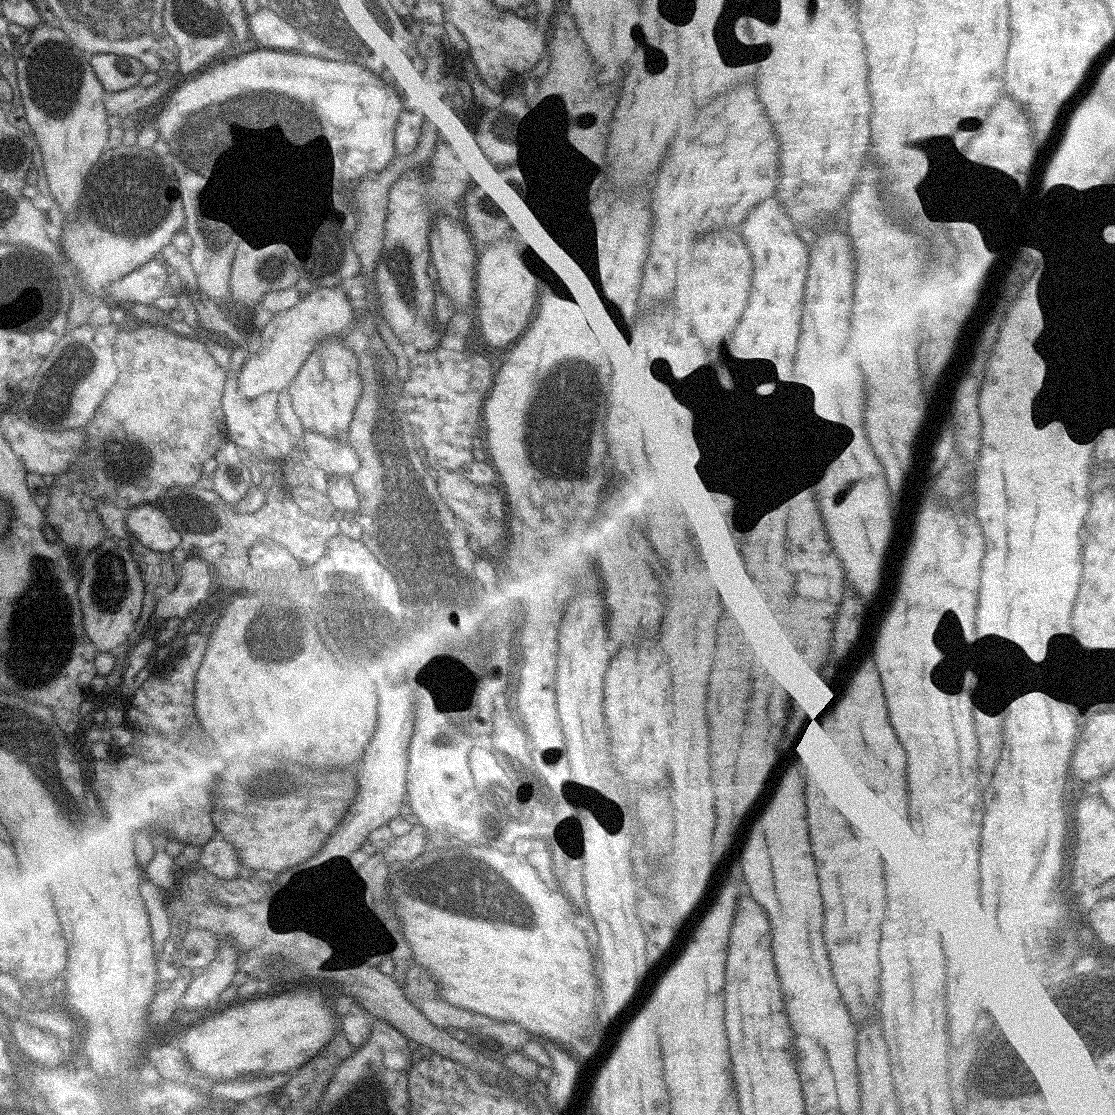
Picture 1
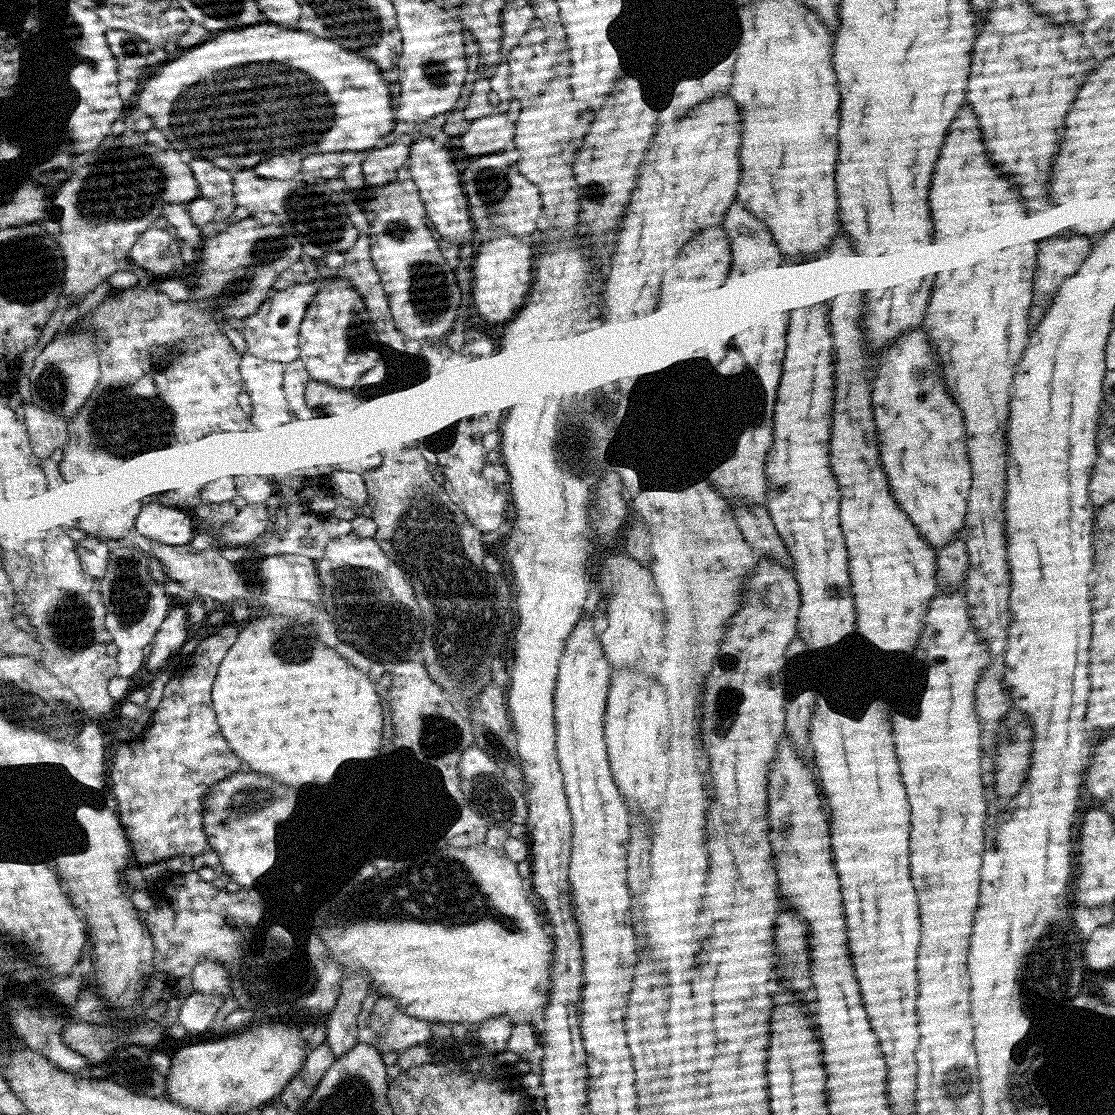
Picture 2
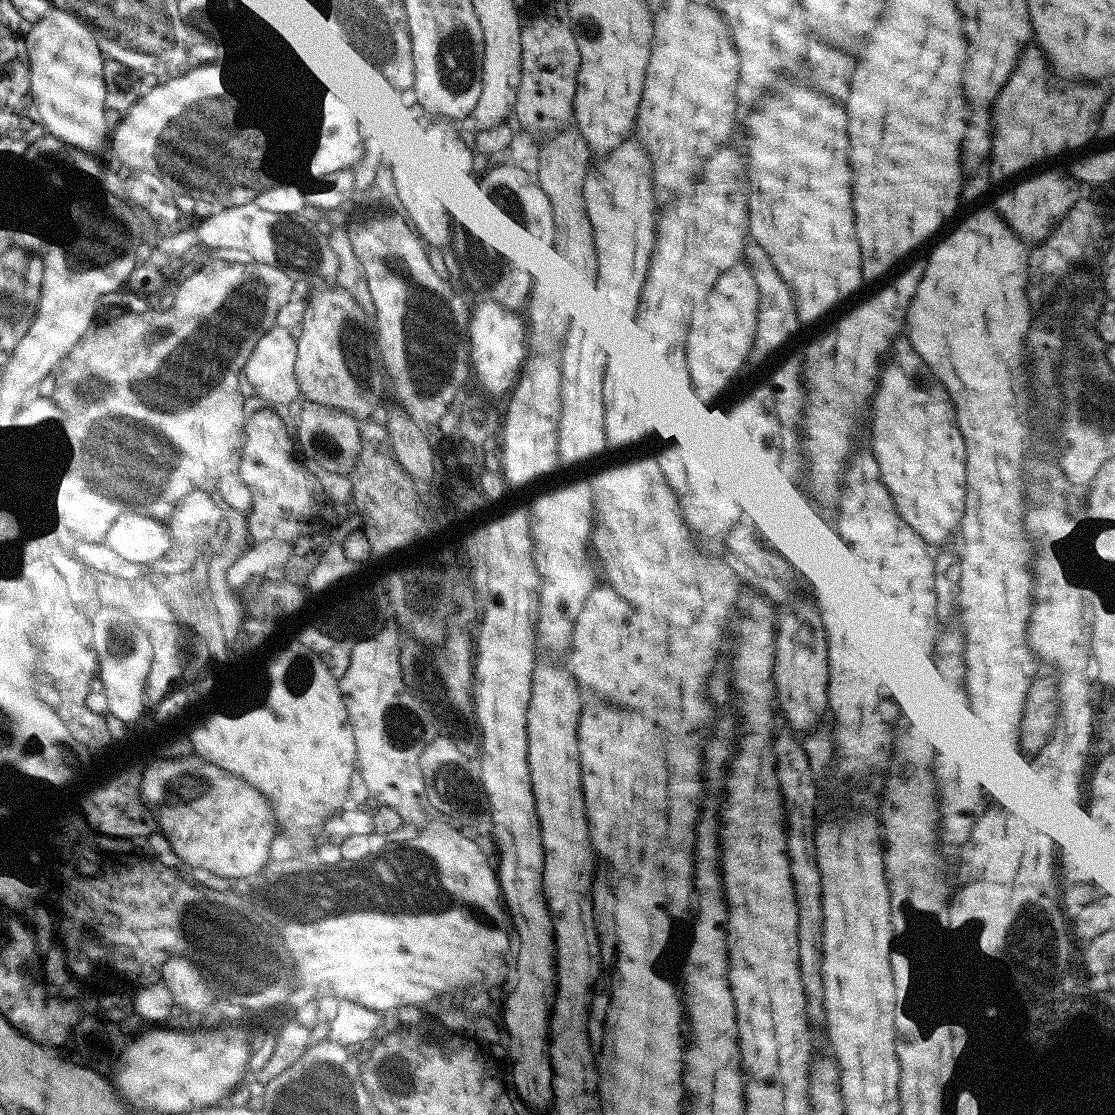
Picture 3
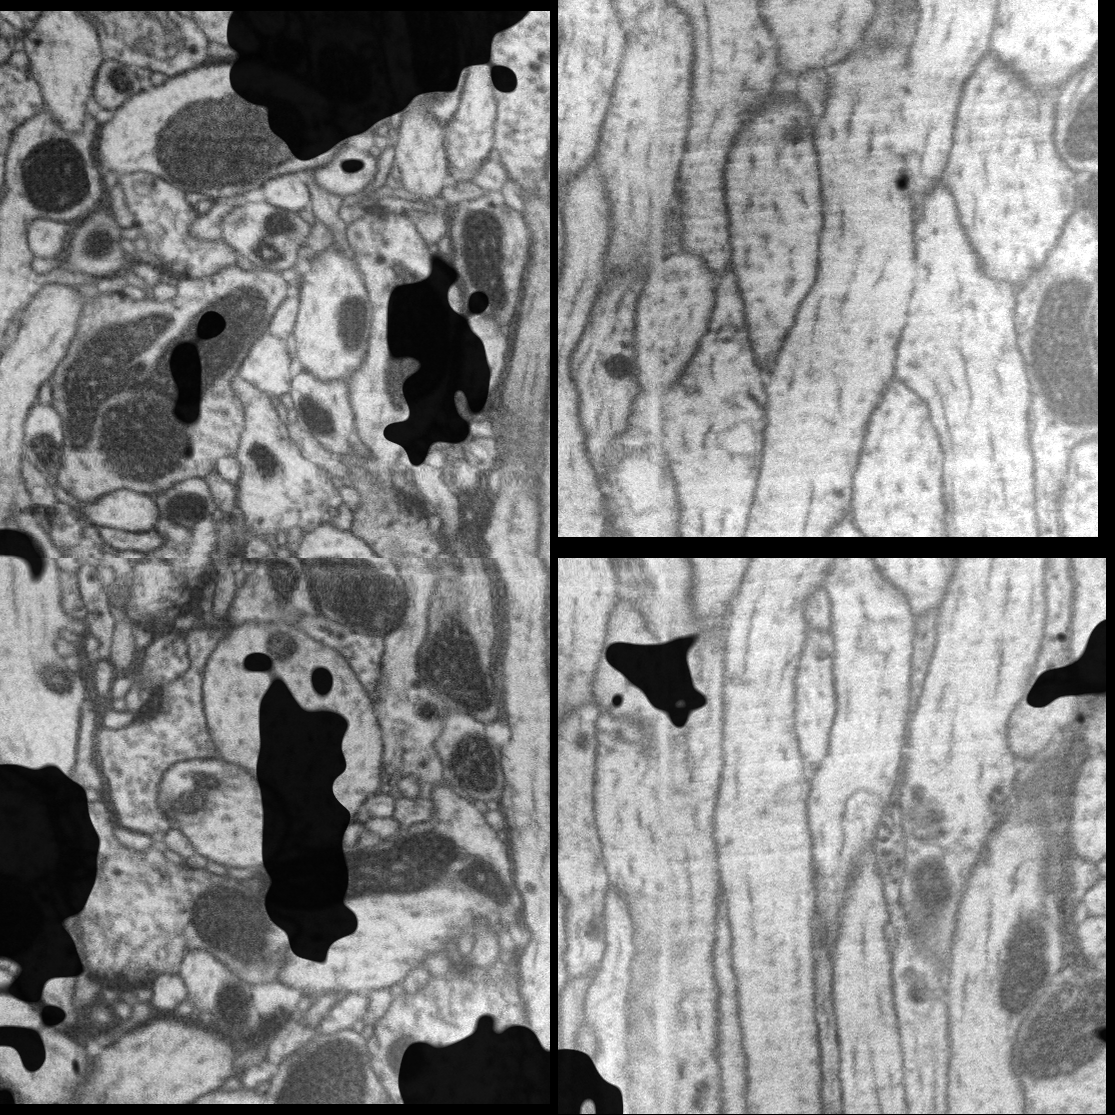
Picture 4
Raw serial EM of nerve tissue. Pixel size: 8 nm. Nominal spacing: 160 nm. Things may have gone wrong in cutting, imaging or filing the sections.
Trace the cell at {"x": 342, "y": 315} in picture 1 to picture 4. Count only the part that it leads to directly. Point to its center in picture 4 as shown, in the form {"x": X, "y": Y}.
{"x": 267, "y": 367}

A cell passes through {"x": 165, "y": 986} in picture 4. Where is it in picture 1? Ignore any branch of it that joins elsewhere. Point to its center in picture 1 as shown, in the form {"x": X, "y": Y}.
{"x": 206, "y": 987}

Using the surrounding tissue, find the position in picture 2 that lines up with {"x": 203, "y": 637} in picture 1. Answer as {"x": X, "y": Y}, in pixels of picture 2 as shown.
{"x": 223, "y": 630}

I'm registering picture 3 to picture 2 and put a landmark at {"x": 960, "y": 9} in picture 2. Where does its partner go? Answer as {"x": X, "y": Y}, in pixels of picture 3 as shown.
{"x": 978, "y": 24}

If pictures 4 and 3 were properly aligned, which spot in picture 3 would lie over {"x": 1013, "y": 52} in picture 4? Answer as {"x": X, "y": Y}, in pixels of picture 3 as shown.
{"x": 1049, "y": 83}

